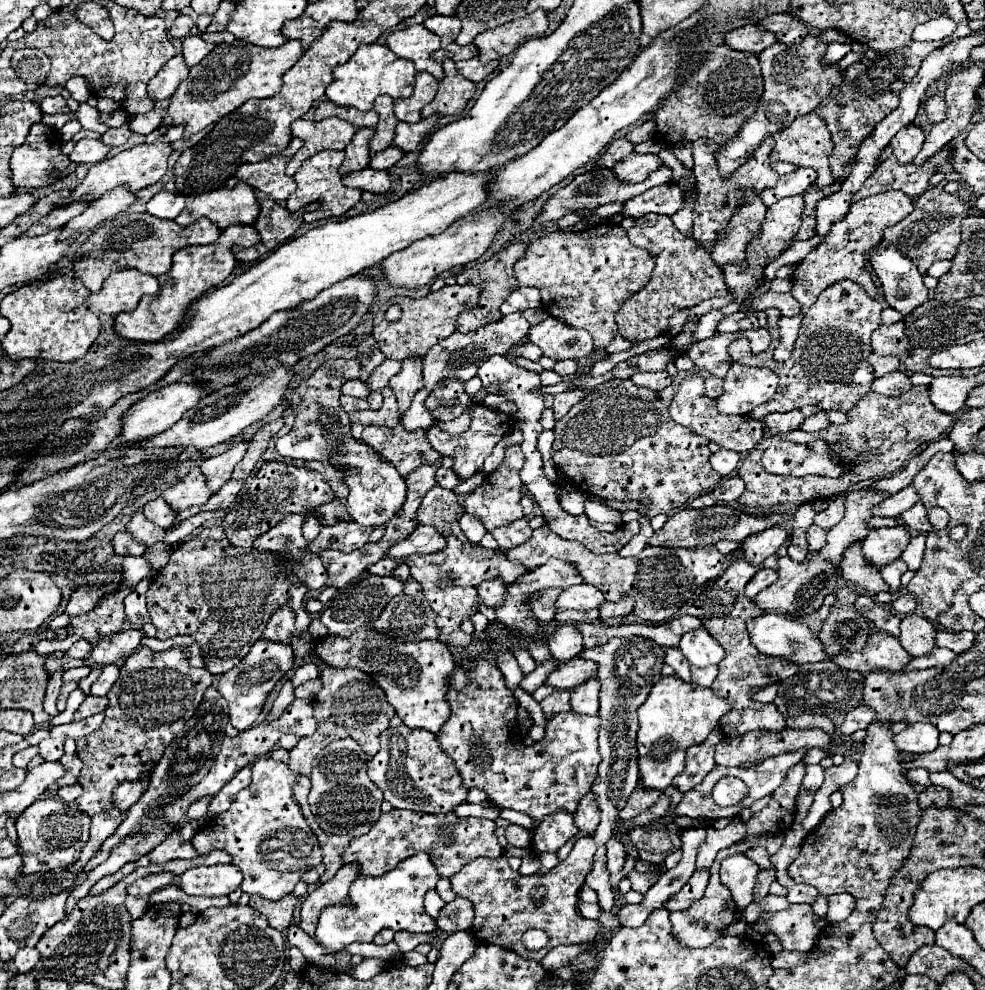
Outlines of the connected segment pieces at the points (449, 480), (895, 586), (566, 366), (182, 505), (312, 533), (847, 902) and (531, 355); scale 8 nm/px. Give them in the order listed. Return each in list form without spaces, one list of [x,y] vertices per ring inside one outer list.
[[[437,468],[437,472],[435,472],[435,478],[437,478],[437,484],[439,486],[443,486],[443,488],[449,488],[449,490],[453,490],[461,480],[459,480],[459,476],[455,476],[455,472],[453,470],[447,470],[447,468]]]
[[[897,558],[897,560],[893,560],[891,564],[885,564],[883,568],[881,568],[881,576],[883,576],[883,580],[887,580],[887,584],[891,584],[891,590],[895,592],[895,590],[899,590],[899,586],[901,586],[901,576],[907,572],[907,564],[901,560],[901,558]]]
[[[562,360],[555,364],[554,371],[561,376],[577,374],[578,365],[574,360]]]
[[[193,468],[185,478],[167,488],[163,492],[163,498],[175,510],[185,510],[195,504],[205,504],[211,498],[211,490],[207,488],[207,480],[203,480],[203,472],[199,472],[199,468]]]
[[[309,516],[309,518],[303,522],[303,536],[305,536],[305,540],[313,540],[313,538],[319,534],[319,530],[321,530],[321,524],[317,522],[315,516]]]
[[[833,894],[827,898],[827,902],[829,902],[829,912],[827,912],[829,922],[845,920],[855,908],[855,898],[851,898],[849,894]]]
[[[527,343],[523,346],[515,345],[507,354],[512,354],[514,357],[522,356],[531,361],[537,362],[543,355],[541,349],[533,343]]]

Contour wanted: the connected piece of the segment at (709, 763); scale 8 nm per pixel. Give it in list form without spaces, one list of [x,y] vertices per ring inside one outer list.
[[[715,728],[705,742],[701,744],[695,744],[691,748],[687,748],[687,756],[685,756],[685,770],[675,776],[673,784],[681,790],[681,792],[687,792],[691,788],[695,788],[697,784],[703,782],[703,778],[713,770],[715,766],[715,760],[713,760],[713,754],[715,754],[715,746],[717,742],[723,738],[723,732],[721,728]]]

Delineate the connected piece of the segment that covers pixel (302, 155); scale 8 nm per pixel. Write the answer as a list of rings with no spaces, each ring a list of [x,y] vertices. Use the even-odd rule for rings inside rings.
[[[337,116],[325,118],[321,122],[301,118],[301,120],[295,120],[291,124],[291,134],[295,138],[301,138],[305,144],[287,162],[287,176],[293,176],[311,154],[317,154],[317,152],[327,150],[327,148],[345,150],[345,146],[351,142],[351,138],[355,134],[355,126],[337,118]]]

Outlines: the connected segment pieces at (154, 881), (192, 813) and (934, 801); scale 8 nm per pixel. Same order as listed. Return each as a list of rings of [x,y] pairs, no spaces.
[[[153,874],[153,876],[145,876],[145,878],[139,878],[137,882],[133,882],[129,888],[127,888],[127,894],[131,896],[147,896],[167,884],[171,884],[175,880],[173,874]]]
[[[203,796],[203,800],[195,800],[195,804],[191,804],[191,808],[187,810],[187,820],[193,820],[193,818],[201,818],[201,816],[205,816],[211,800],[213,800],[213,796]]]
[[[929,786],[919,794],[917,802],[919,802],[921,810],[927,810],[929,806],[943,808],[949,802],[949,792],[945,788],[941,788],[941,786]]]

